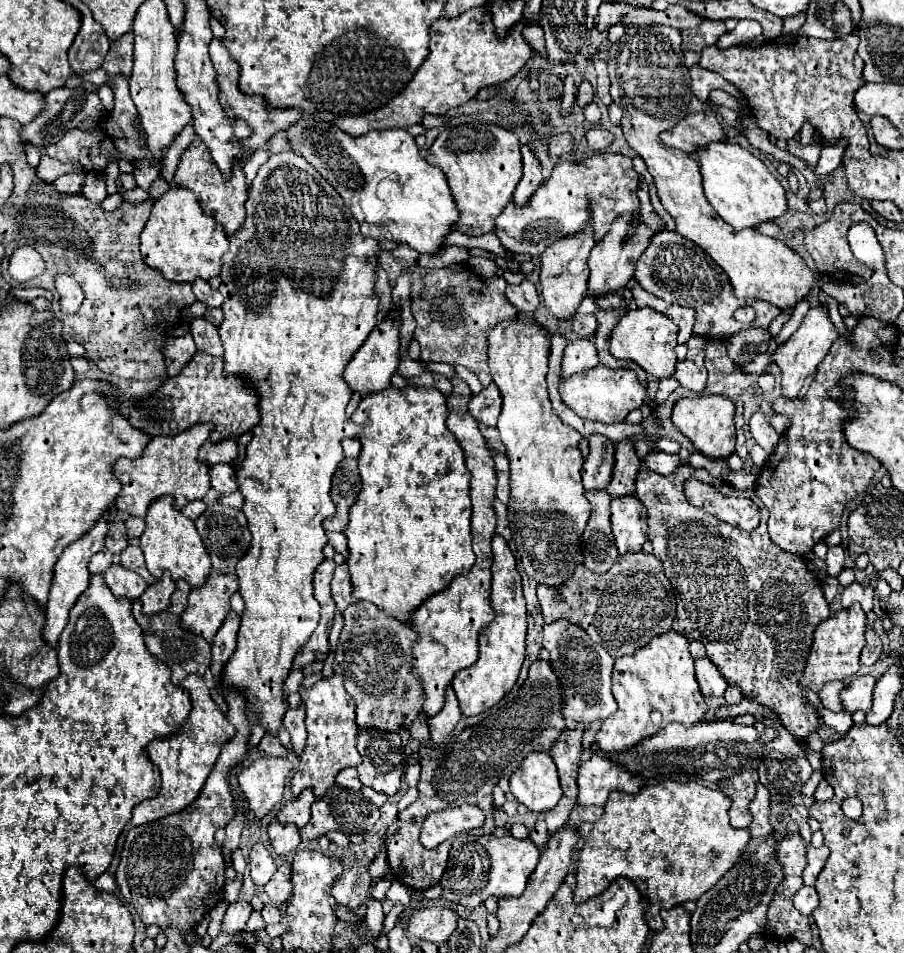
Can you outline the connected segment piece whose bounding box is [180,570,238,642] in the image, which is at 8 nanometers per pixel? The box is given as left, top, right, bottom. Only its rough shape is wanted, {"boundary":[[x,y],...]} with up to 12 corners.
{"boundary":[[212,570],[192,588],[180,622],[212,642],[238,576]]}

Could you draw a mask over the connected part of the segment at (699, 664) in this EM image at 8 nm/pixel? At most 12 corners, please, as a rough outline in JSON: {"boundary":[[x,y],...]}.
{"boundary":[[708,658],[696,660],[704,696],[722,698],[728,682]]}

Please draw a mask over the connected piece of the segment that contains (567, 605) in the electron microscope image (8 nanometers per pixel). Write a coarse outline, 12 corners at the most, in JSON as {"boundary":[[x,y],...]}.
{"boundary":[[618,556],[540,584],[544,622],[568,618],[612,658],[668,632],[674,592],[660,560]]}

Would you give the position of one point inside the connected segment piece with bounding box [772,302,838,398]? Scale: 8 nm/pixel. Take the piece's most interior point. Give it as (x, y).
(799, 356)

